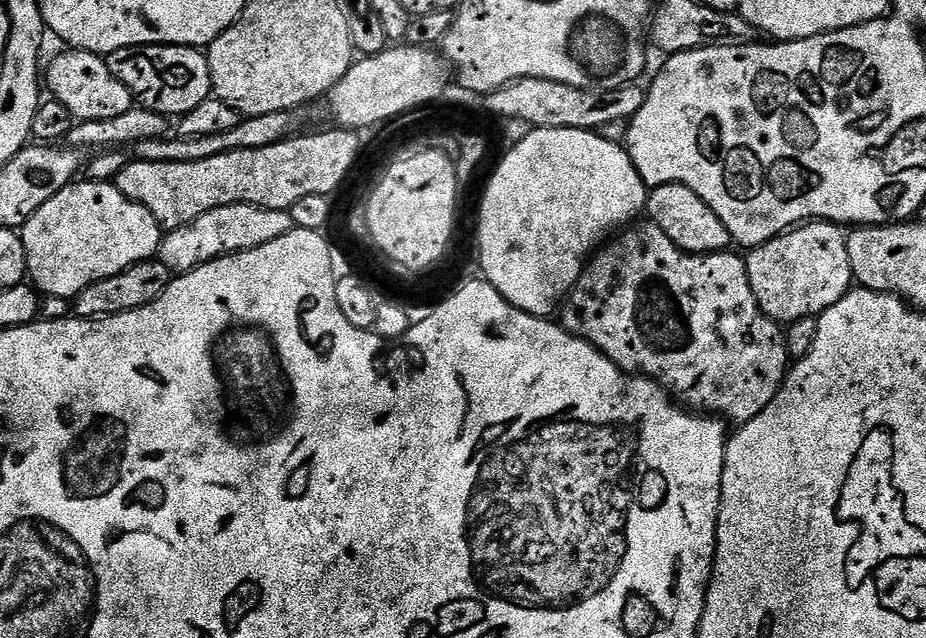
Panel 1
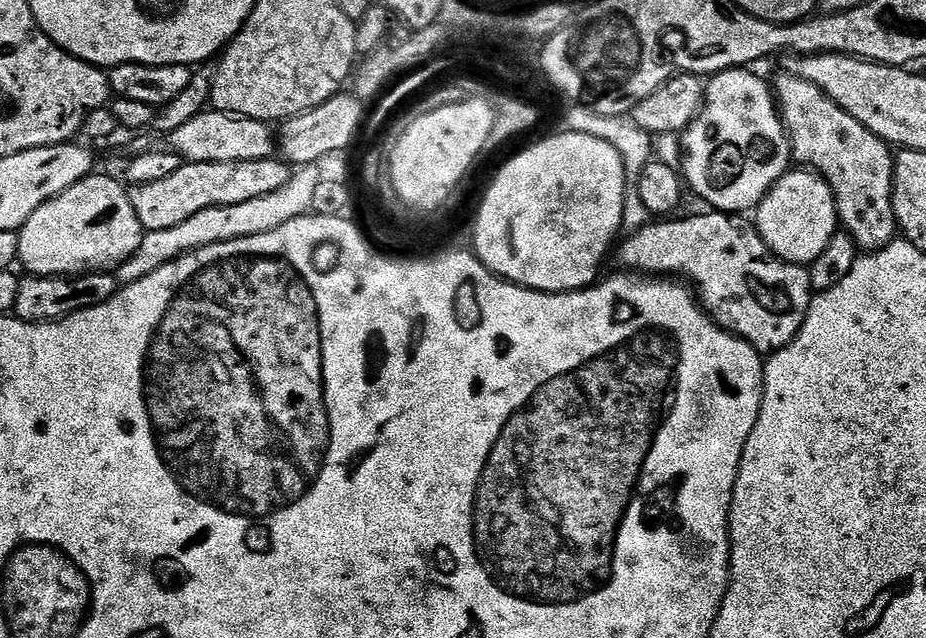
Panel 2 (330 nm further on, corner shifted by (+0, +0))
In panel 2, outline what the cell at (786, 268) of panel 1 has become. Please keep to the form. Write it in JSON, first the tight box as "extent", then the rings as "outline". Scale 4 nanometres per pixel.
{"extent":[754,170,838,266],"outline":[[[790,170],[764,195],[755,209],[754,223],[775,256],[788,264],[811,266],[818,254],[830,246],[830,238],[838,231],[834,194],[828,183],[815,172]]]}

